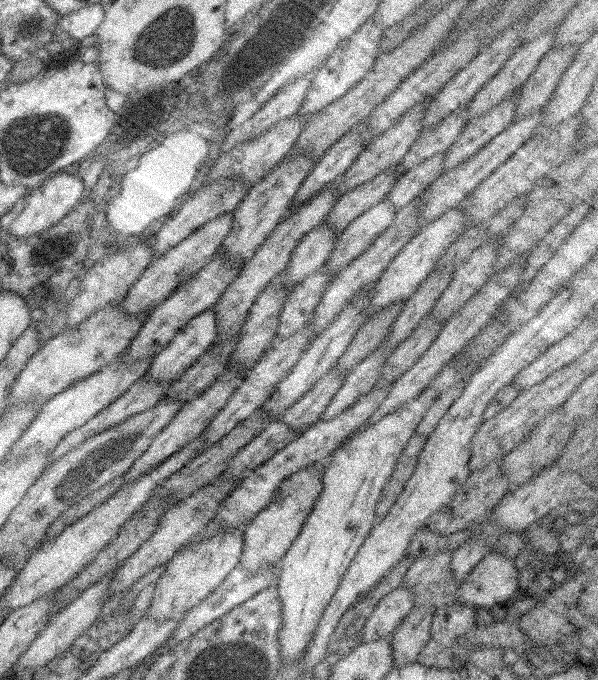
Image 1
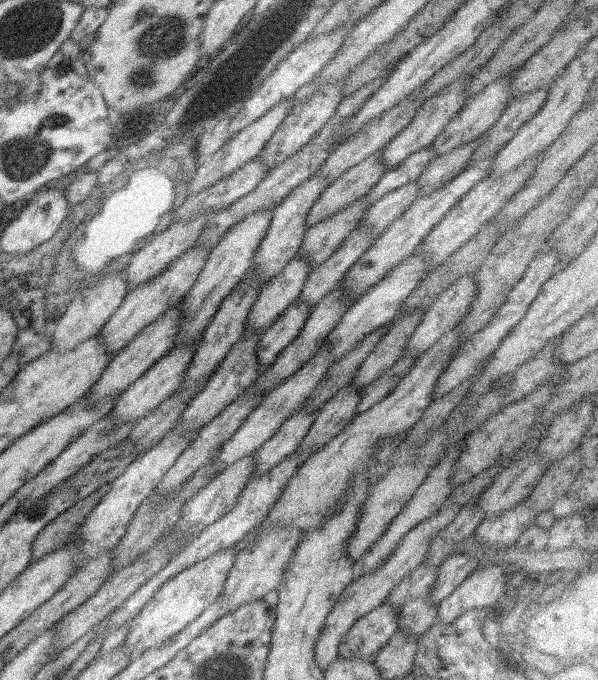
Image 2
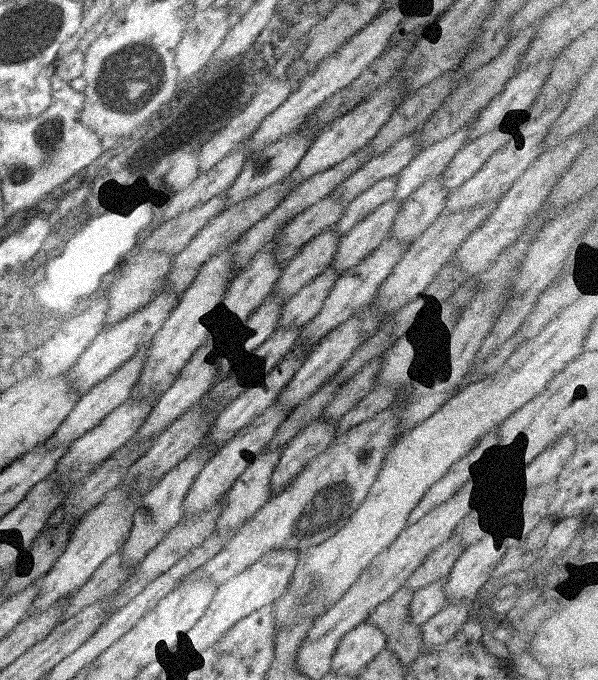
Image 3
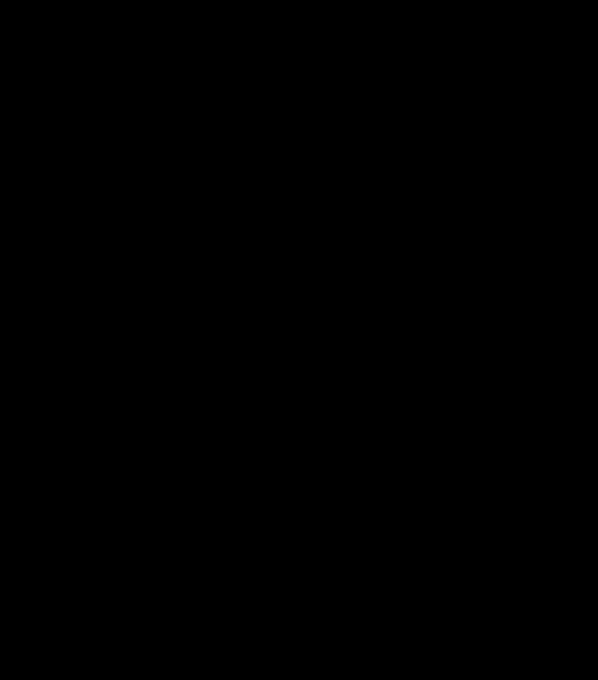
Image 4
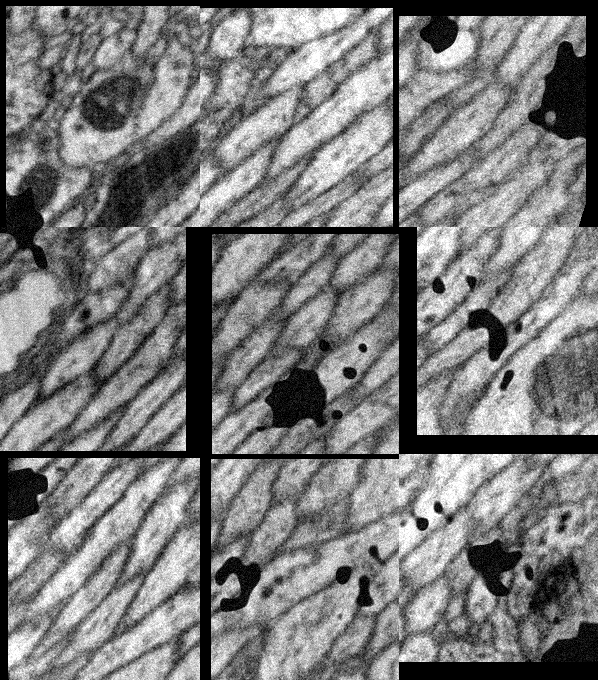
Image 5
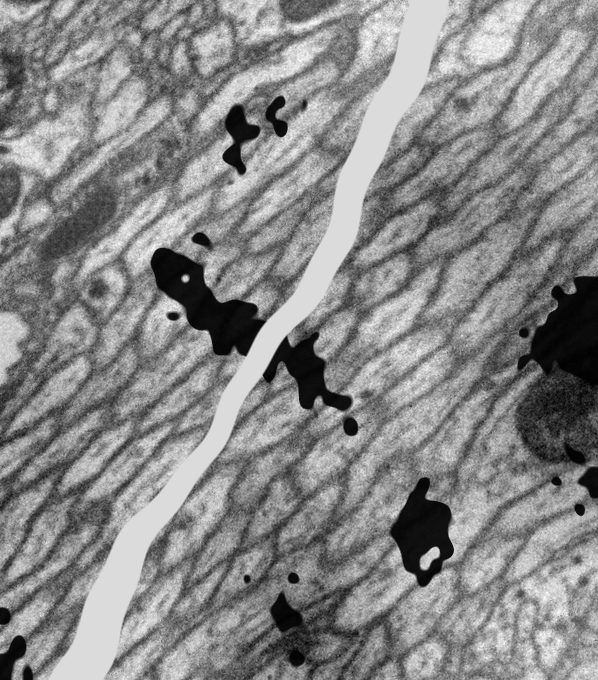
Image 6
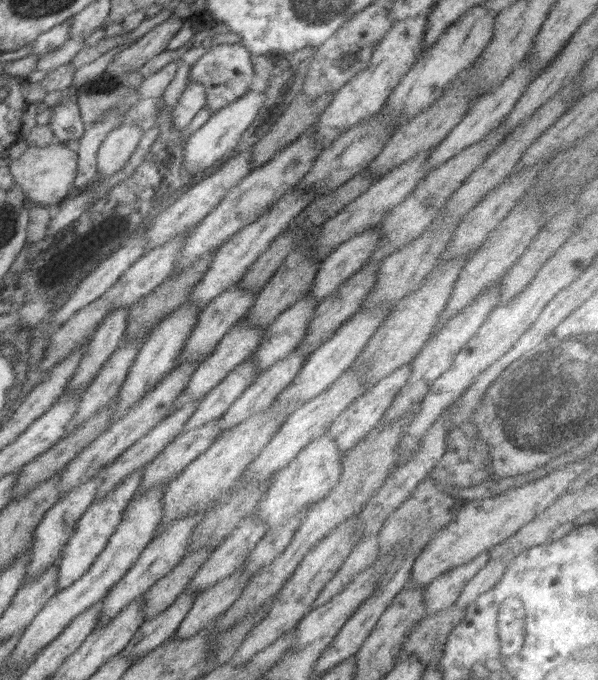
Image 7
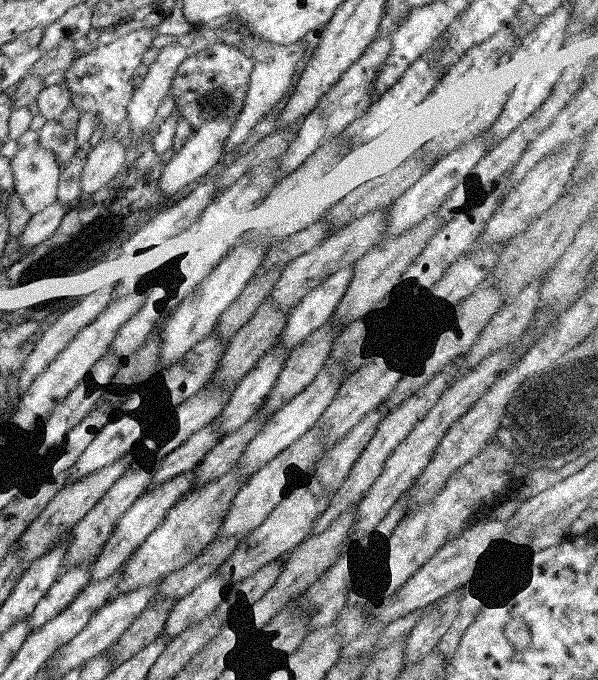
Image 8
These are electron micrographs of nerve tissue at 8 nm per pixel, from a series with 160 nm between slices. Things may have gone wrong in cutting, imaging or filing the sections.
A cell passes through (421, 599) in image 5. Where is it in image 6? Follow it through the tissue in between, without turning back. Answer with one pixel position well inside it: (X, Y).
(427, 661)

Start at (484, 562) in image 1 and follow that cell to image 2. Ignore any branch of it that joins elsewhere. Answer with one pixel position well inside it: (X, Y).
(484, 587)

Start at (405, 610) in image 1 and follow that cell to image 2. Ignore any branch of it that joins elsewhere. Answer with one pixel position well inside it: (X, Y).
(372, 631)

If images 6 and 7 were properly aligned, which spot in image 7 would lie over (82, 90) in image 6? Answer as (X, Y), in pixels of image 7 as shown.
(99, 99)

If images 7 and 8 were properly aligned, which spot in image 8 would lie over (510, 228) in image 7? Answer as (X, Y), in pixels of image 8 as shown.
(518, 248)

